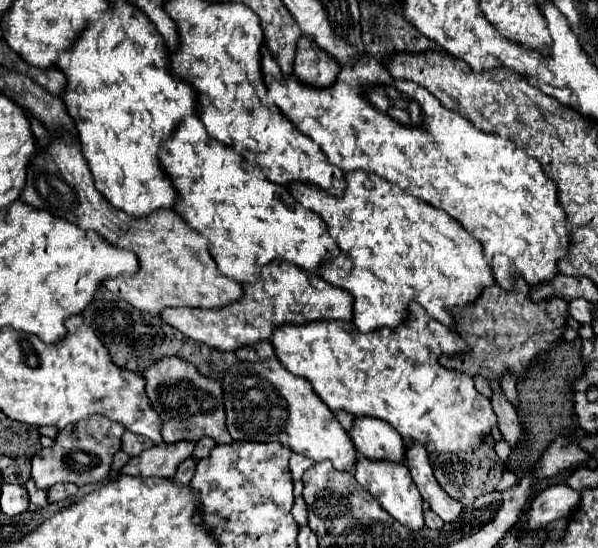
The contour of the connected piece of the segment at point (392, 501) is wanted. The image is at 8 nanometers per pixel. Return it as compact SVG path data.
M358 459L356 461L356 481L370 491L370 495L380 503L384 511L388 511L398 523L412 531L422 531L424 529L424 511L422 511L422 497L408 473L406 465L376 465L376 461L368 459Z

